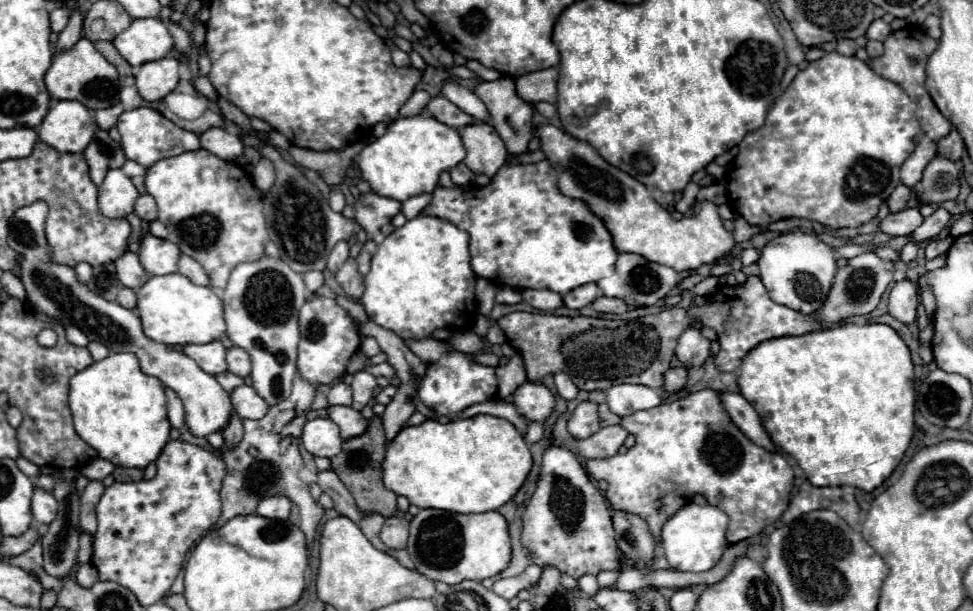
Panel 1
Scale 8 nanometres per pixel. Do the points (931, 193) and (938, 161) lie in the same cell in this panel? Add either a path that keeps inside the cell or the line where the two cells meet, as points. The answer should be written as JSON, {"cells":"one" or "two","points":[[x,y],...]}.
{"cells":"one","points":[[930,189]]}

